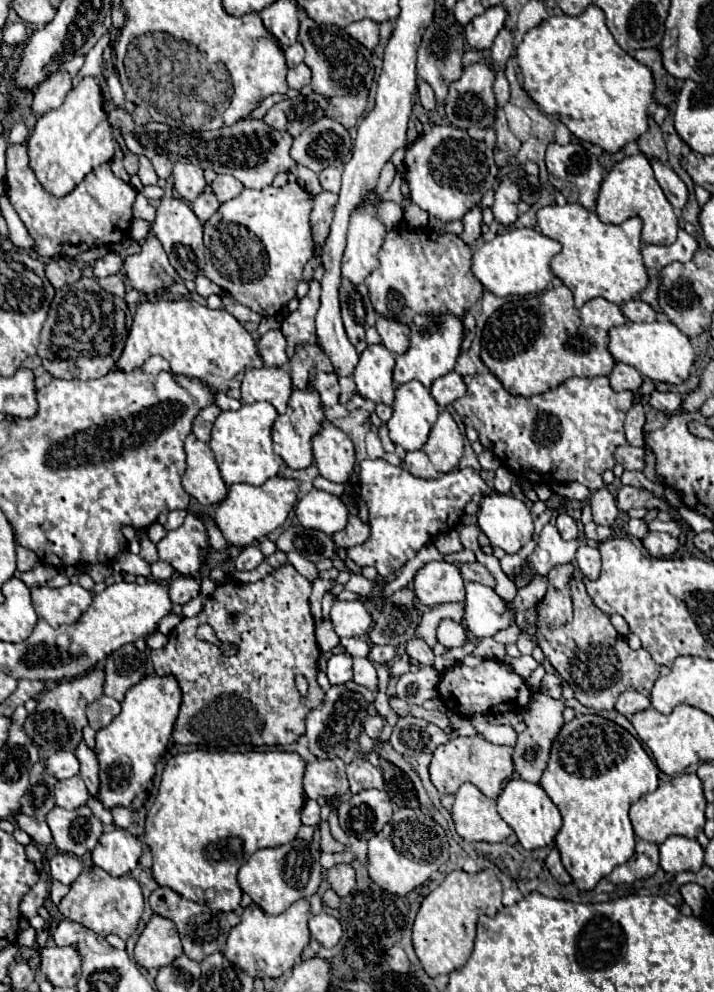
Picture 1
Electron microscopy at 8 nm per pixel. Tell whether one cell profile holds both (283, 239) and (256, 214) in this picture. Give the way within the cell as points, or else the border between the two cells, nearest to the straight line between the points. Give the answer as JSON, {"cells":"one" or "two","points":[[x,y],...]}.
{"cells":"one","points":[[270,226]]}

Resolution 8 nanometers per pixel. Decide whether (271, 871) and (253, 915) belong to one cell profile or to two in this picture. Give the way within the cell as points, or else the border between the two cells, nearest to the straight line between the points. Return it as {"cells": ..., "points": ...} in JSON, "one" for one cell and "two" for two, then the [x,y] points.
{"cells":"two","points":[[253,902],[271,916],[278,916],[296,901],[300,899],[308,900]]}

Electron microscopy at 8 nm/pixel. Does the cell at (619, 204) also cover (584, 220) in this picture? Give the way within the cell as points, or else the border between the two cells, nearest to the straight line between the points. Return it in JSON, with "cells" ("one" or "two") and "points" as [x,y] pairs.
{"cells":"two","points":[[594,209],[602,223],[620,224],[630,219],[630,217],[640,217],[643,223],[641,238],[644,245]]}

